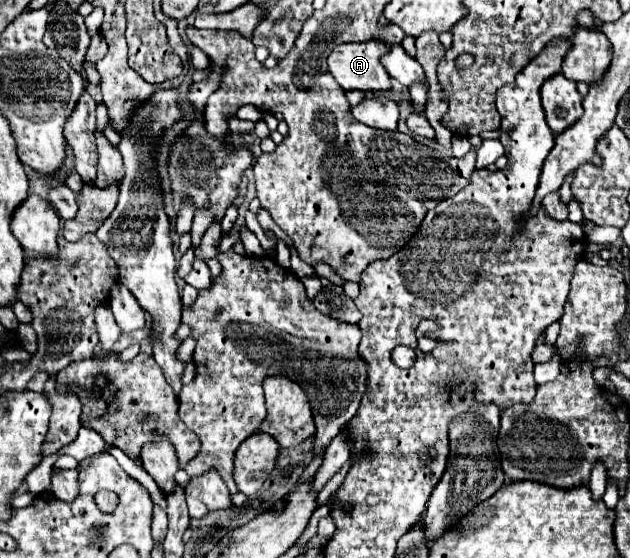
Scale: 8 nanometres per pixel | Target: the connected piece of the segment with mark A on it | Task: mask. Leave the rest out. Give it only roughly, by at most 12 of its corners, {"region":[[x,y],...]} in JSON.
{"region":[[385,41],[343,43],[327,59],[345,91],[389,91]]}

